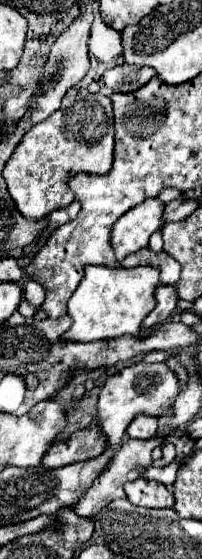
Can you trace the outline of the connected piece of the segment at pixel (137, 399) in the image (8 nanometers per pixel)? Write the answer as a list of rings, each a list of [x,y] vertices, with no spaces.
[[[137,362],[133,366],[123,368],[117,376],[107,378],[105,386],[99,392],[99,400],[97,400],[97,428],[101,428],[101,432],[105,434],[107,446],[119,448],[123,444],[125,430],[137,414],[163,416],[173,406],[177,394],[179,394],[177,378],[169,370],[167,364]]]

